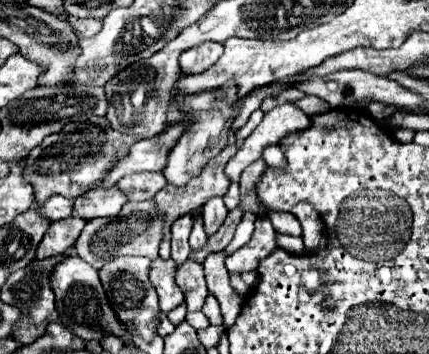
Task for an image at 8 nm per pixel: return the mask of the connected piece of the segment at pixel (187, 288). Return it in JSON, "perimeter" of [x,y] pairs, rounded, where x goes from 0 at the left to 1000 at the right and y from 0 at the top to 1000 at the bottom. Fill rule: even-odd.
{"perimeter":[[[436,729],[431,746],[413,746],[408,791],[413,791],[413,808],[431,831],[436,876],[469,876],[473,853],[487,831],[478,780],[473,780],[473,751],[464,740],[455,740],[450,729]]]}

